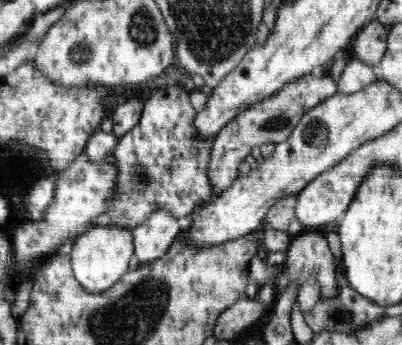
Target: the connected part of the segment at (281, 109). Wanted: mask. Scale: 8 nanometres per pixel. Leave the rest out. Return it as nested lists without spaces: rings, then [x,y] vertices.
[[[314,74],[306,76],[288,84],[286,88],[272,95],[270,99],[252,105],[232,124],[227,125],[220,131],[216,141],[212,142],[212,153],[209,154],[208,165],[205,167],[205,175],[209,177],[212,195],[210,195],[210,199],[197,201],[193,206],[195,214],[202,213],[212,201],[222,196],[239,181],[238,166],[242,160],[246,161],[252,147],[260,147],[263,143],[284,143],[309,110],[338,92],[337,83],[330,76]]]

